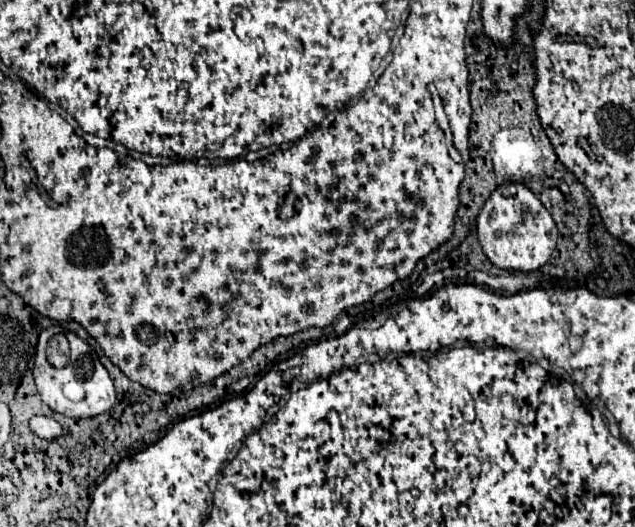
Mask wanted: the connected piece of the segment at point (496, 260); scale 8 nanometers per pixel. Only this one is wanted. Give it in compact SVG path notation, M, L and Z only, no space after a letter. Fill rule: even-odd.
M517 183L515 189L517 189L515 195L505 195L503 189L497 187L495 193L489 195L487 203L477 215L479 243L495 267L515 271L535 271L547 263L547 259L555 251L555 241L559 235L551 213L543 207L539 197L523 183ZM527 215L535 215L535 223L531 223L531 217L527 221Z

